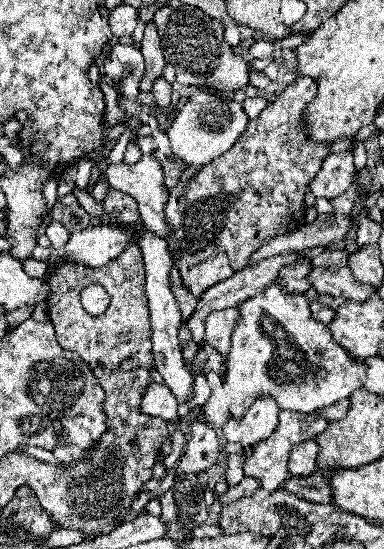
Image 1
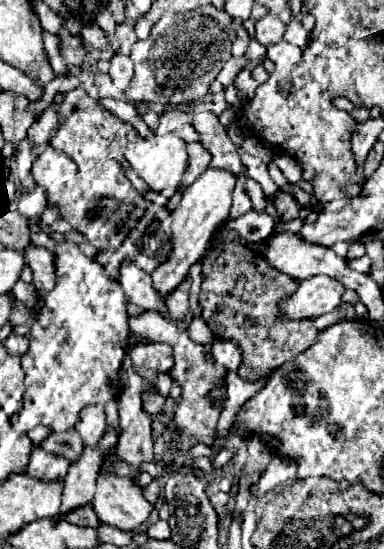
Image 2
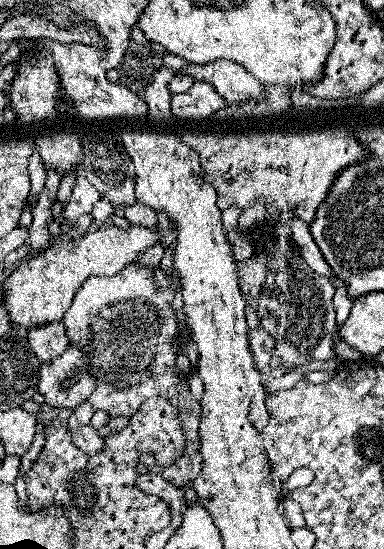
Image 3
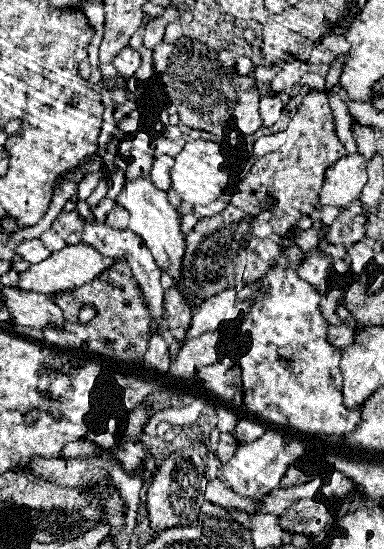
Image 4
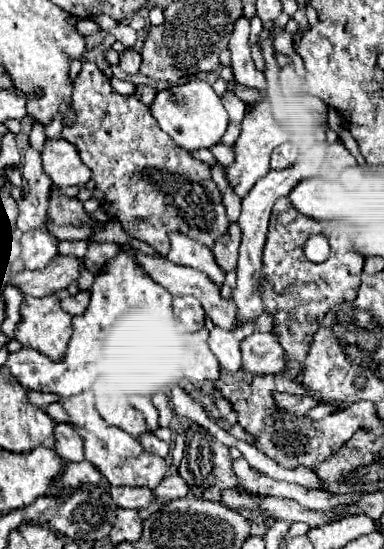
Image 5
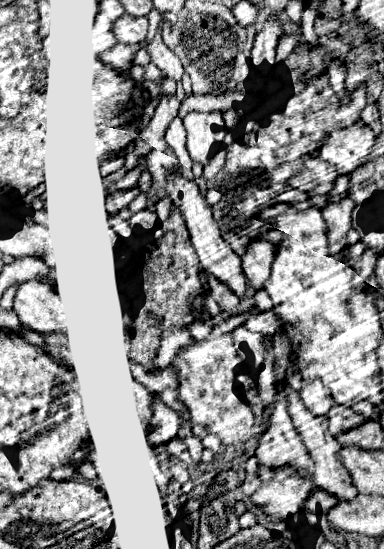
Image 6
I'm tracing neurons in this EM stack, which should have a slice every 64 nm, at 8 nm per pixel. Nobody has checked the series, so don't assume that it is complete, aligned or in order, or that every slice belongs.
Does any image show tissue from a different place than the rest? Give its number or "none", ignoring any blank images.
3

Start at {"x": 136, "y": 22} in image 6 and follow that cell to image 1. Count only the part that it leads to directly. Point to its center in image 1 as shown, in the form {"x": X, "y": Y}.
{"x": 122, "y": 23}

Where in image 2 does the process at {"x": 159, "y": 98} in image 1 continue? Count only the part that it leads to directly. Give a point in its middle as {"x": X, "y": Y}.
{"x": 198, "y": 157}

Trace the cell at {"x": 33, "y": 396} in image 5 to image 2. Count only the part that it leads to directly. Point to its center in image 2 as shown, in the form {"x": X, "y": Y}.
{"x": 37, "y": 435}

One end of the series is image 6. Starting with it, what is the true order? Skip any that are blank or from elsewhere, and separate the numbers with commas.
6, 2, 4, 5, 1

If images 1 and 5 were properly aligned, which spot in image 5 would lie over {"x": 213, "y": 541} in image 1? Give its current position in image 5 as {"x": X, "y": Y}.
{"x": 175, "y": 491}

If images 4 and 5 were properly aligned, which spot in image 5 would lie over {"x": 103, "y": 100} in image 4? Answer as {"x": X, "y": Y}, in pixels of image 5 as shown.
{"x": 292, "y": 42}

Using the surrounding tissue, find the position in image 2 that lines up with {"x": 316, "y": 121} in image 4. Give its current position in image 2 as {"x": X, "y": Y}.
{"x": 83, "y": 115}

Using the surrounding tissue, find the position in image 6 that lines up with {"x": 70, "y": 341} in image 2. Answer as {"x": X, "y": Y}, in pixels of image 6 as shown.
{"x": 330, "y": 320}

